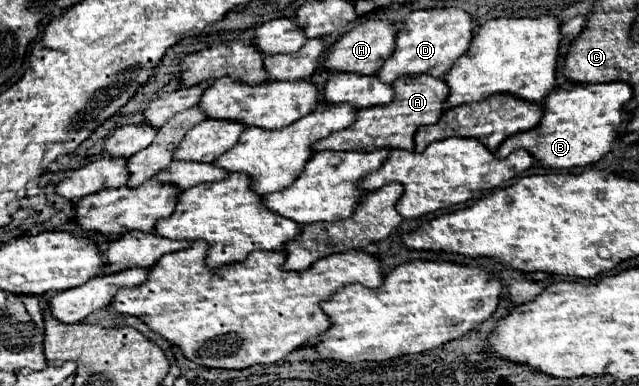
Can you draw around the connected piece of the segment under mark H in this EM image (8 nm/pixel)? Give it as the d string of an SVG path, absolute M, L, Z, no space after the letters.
M366 20L338 38L324 58L324 68L332 72L356 72L356 74L376 74L380 64L384 64L396 48L396 26L392 20Z

